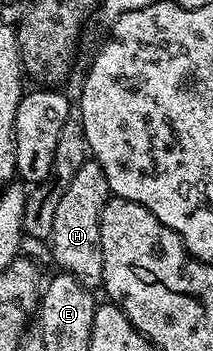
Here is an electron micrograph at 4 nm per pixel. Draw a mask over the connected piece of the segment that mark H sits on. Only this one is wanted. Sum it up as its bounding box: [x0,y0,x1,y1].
[48,159,111,291]

